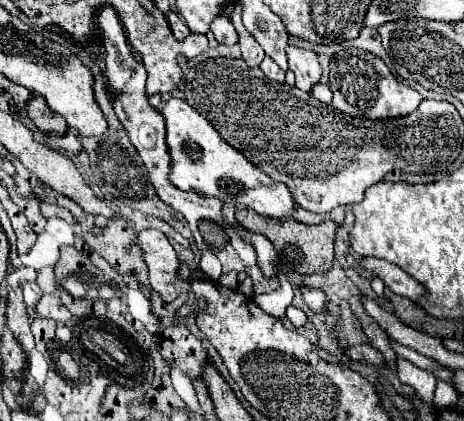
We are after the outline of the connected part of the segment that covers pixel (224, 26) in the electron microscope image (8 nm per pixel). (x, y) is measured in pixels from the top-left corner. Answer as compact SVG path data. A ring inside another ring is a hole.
M218 16L218 18L210 24L210 30L214 32L214 36L216 36L216 40L218 40L220 44L238 44L236 28L234 28L234 24L232 24L228 18Z

